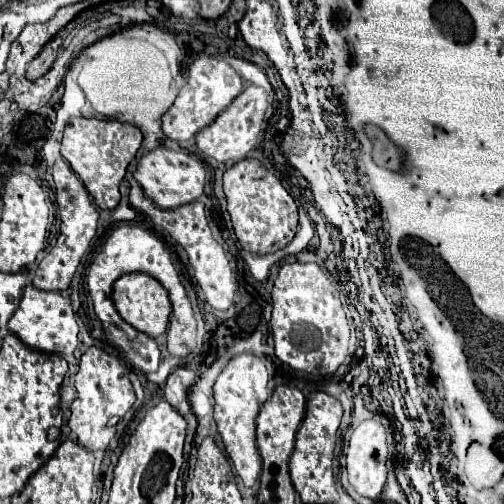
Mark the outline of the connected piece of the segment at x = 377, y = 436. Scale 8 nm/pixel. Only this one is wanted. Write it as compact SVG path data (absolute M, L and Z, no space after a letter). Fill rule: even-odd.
M367 419L363 421L351 435L349 445L347 445L347 473L349 473L349 483L355 487L355 491L363 497L369 499L377 499L383 491L383 485L387 481L387 457L389 457L389 447L387 447L387 437L385 437L385 429L379 421L375 419Z

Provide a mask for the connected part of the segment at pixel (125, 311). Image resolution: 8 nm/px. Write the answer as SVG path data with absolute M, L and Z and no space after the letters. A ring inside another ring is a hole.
M127 273L121 275L115 285L113 285L113 303L119 311L119 315L133 325L135 329L147 333L149 337L159 337L167 331L169 325L169 315L171 315L171 303L169 303L169 295L163 289L161 283L157 283L157 279L153 279L147 273Z

